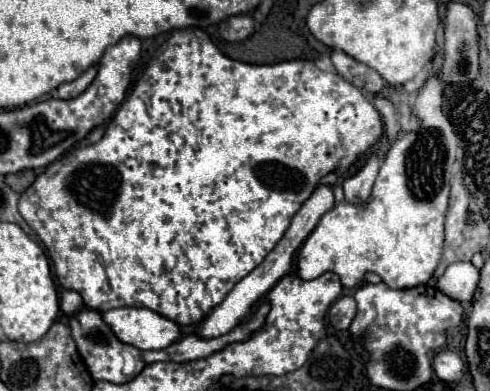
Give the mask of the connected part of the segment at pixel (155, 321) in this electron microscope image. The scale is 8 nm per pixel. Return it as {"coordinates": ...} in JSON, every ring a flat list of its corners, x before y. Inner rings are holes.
{"coordinates":[[145,307,109,309,101,317,121,343,133,345,139,351,165,349,181,335,177,323]]}

